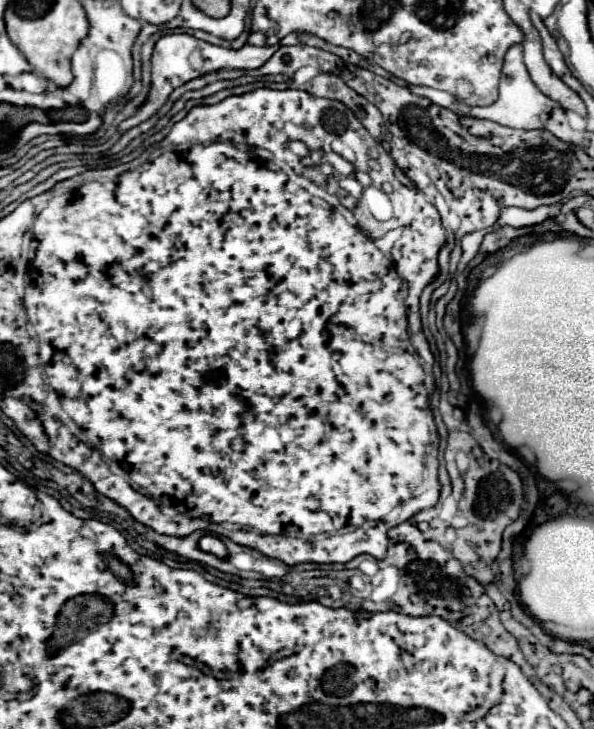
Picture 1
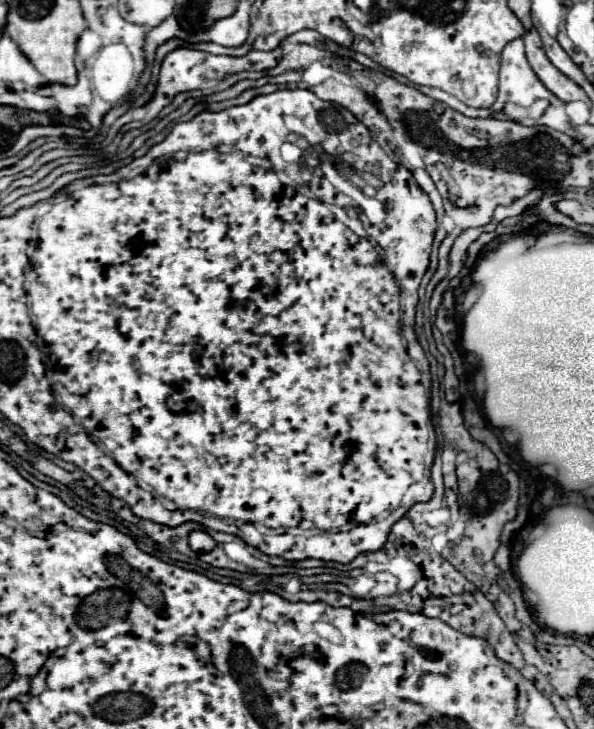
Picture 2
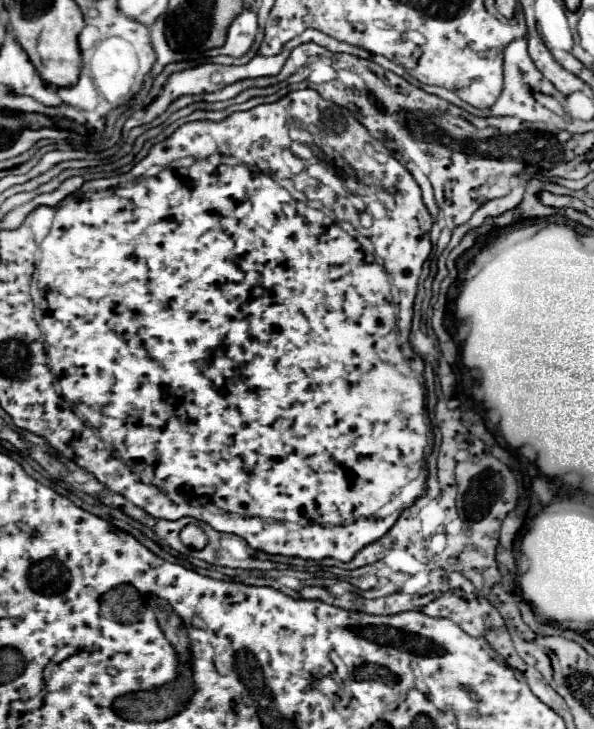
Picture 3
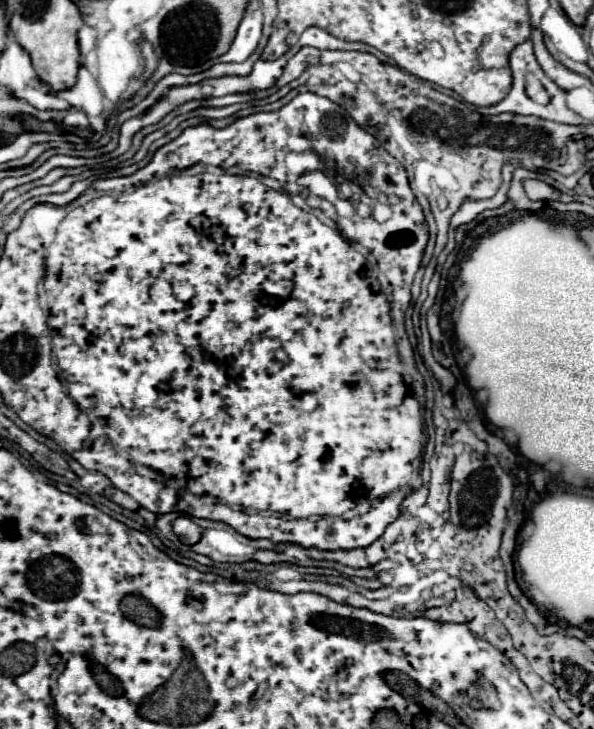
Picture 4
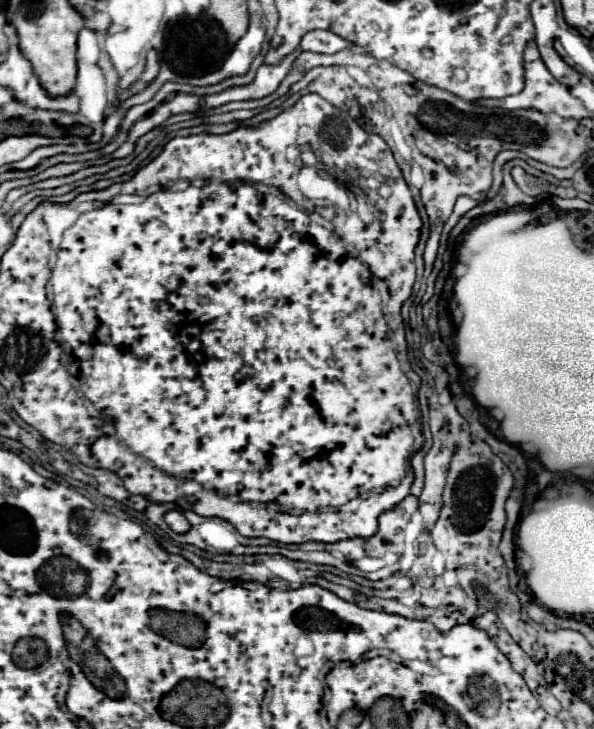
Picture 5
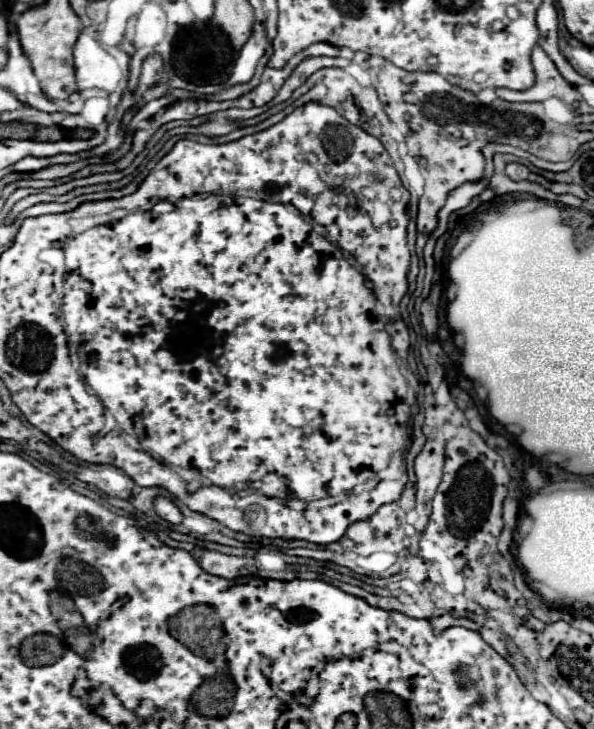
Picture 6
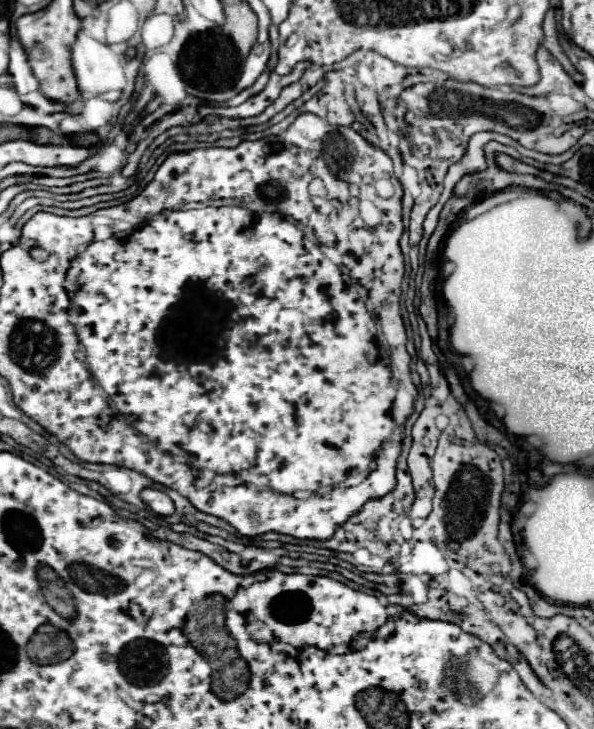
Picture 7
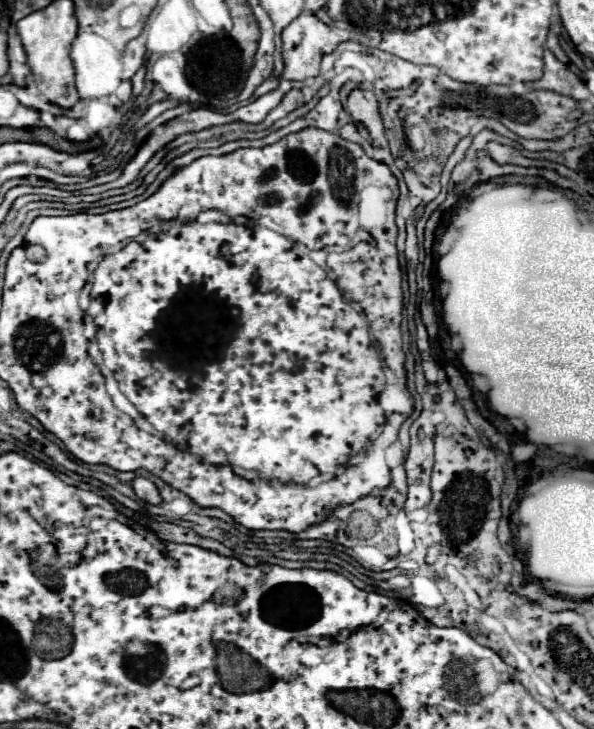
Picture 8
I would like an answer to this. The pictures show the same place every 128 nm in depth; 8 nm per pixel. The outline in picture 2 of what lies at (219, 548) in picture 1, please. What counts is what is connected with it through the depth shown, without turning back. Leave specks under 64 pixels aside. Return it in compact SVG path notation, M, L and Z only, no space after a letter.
M194 530L194 532L190 532L190 536L188 536L188 542L190 542L190 548L194 550L194 552L210 552L214 546L216 546L216 542L212 540L212 536L208 534L208 532L204 532L204 530Z

